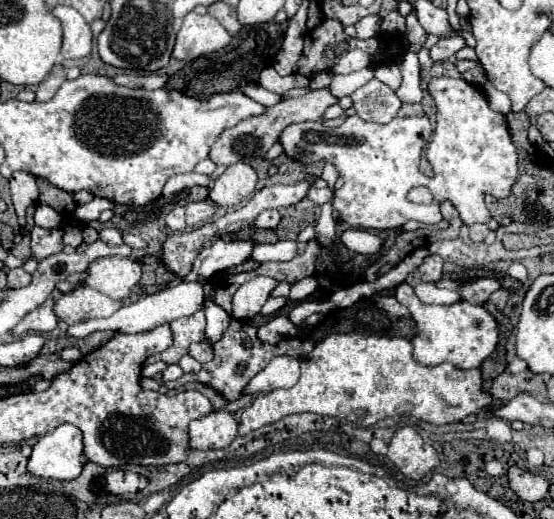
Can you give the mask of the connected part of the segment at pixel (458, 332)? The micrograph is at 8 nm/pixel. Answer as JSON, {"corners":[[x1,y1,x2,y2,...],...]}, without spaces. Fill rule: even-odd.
{"corners":[[400,283,396,287,396,299,408,307,412,319,416,321,416,335,408,339,414,345,412,357,420,365,440,365,452,363,458,369,474,369,478,367,496,347,498,343,498,325,494,317,482,305,470,305,468,301,458,301,454,305,426,305,422,303,408,283]]}

